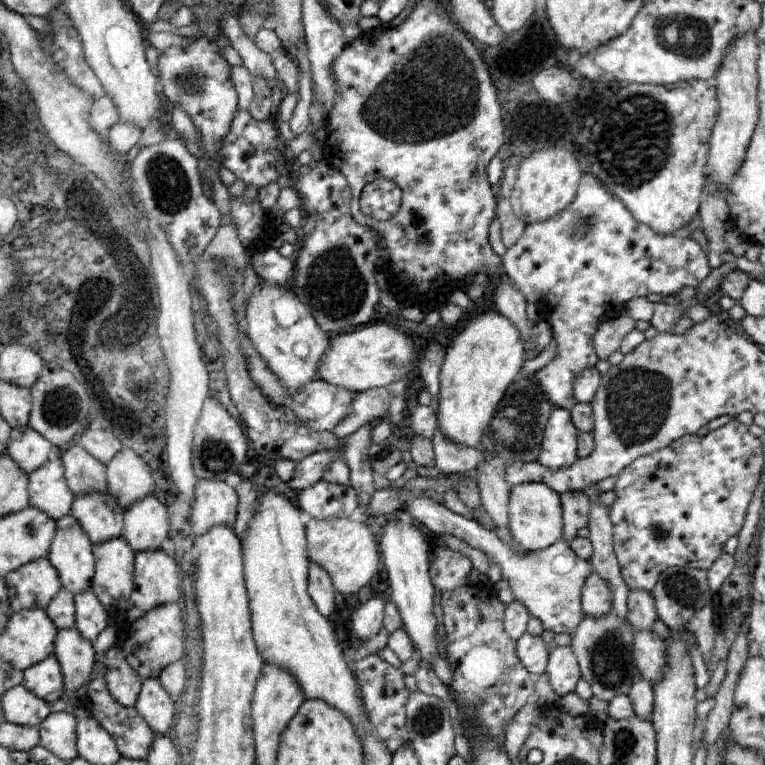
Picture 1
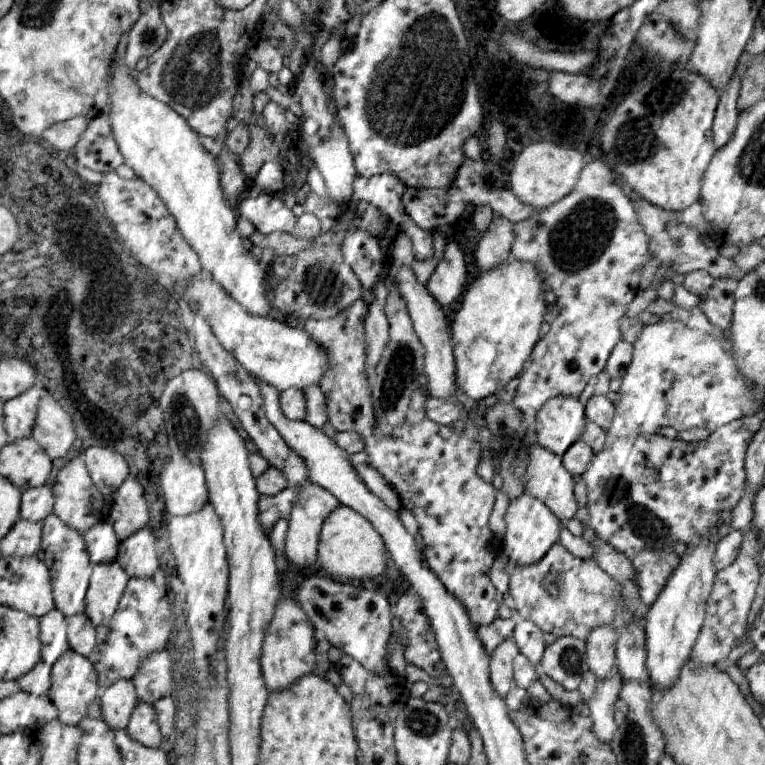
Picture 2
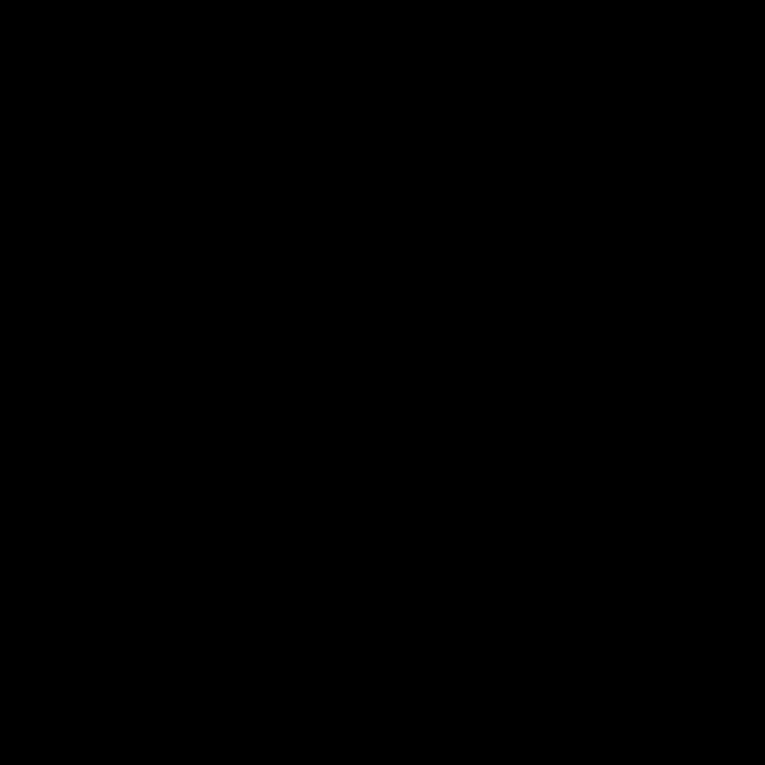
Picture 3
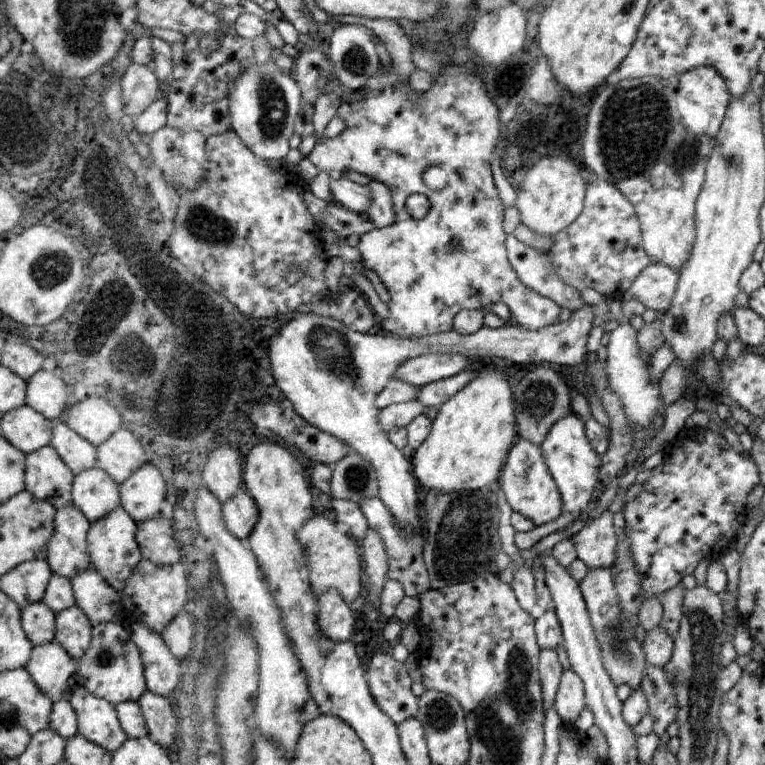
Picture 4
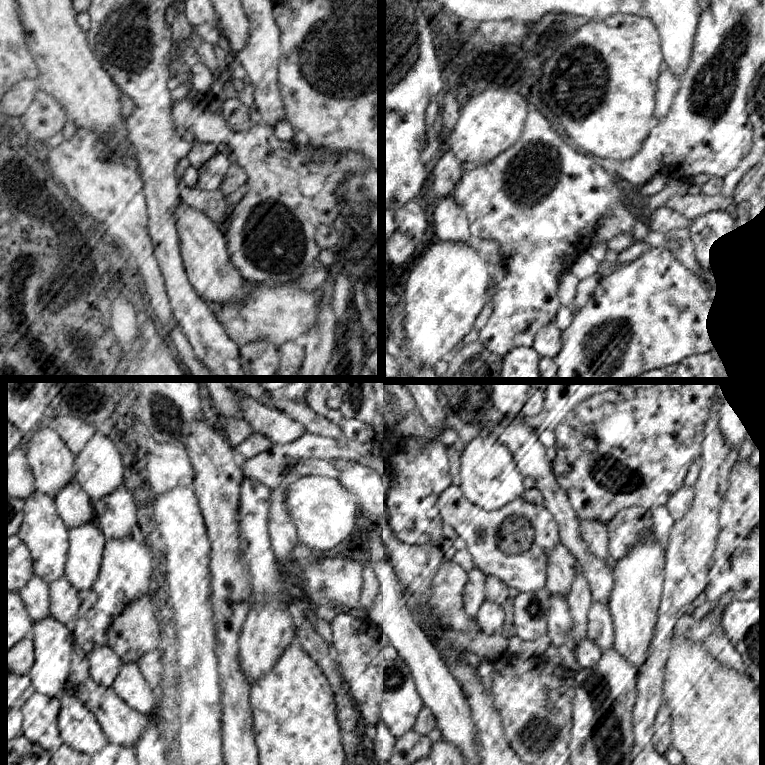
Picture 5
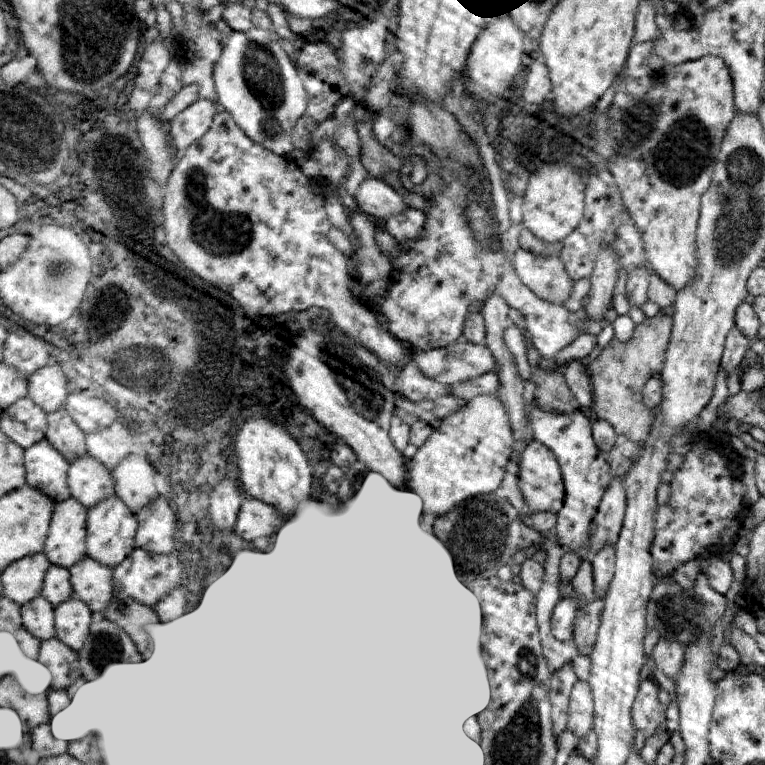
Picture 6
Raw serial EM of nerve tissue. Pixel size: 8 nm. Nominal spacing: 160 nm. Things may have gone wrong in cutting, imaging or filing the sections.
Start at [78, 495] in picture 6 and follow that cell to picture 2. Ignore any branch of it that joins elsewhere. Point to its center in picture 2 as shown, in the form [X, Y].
[102, 541]

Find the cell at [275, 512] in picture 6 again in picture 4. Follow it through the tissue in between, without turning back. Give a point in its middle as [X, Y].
[241, 514]

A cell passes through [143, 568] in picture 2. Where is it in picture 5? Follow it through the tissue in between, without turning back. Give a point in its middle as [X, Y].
[116, 515]

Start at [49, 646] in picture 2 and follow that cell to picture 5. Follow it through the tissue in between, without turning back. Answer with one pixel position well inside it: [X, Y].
[36, 594]

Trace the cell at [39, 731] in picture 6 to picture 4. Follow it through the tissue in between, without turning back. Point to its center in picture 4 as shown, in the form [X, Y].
[48, 749]

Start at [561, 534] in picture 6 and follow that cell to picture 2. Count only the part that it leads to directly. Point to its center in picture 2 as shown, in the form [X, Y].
[562, 423]

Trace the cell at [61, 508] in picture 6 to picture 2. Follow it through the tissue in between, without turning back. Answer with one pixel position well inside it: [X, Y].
[65, 553]

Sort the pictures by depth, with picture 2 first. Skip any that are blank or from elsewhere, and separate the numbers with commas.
2, 5, 1, 4, 6

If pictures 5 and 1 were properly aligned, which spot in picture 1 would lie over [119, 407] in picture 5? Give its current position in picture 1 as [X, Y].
[152, 434]

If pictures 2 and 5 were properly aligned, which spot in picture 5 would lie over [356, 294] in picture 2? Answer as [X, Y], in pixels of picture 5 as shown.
[301, 248]

